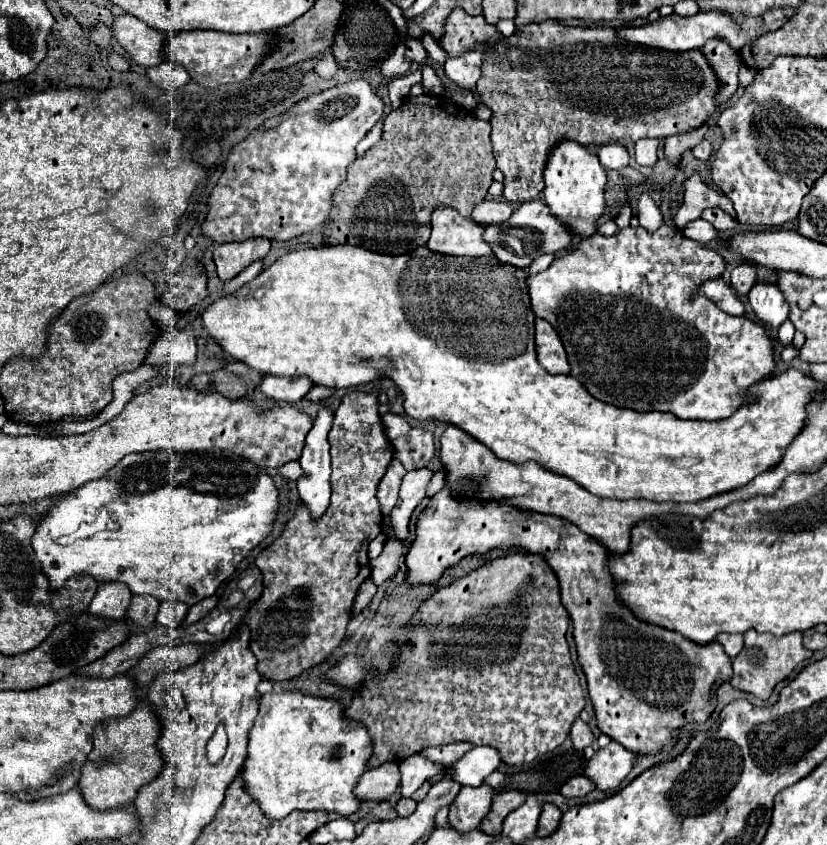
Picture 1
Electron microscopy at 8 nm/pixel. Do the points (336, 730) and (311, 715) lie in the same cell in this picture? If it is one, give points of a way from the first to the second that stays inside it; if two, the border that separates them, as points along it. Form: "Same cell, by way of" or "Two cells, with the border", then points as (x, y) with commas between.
Same cell, by way of (325, 716)

